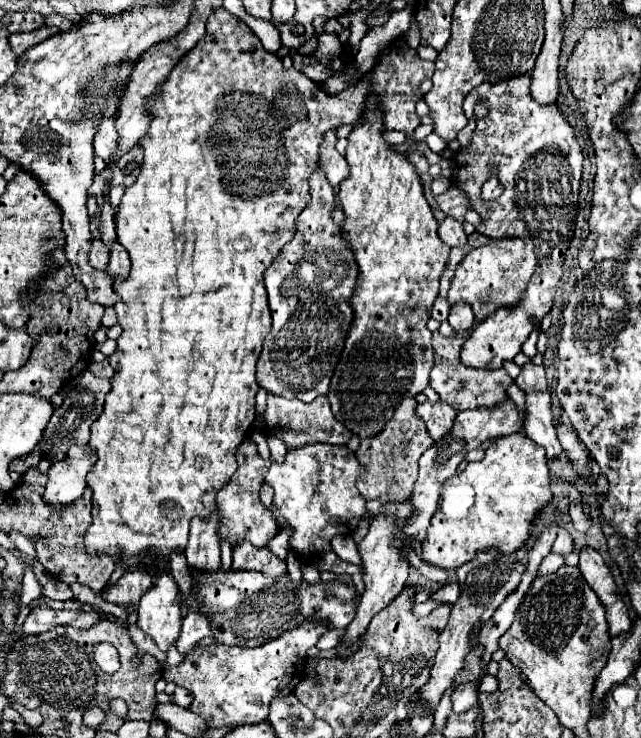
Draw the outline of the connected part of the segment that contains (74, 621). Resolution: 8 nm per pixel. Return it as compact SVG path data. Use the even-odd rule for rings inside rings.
M47 605L33 607L29 617L23 623L23 637L37 635L43 631L49 631L57 625L73 625L73 627L91 627L97 621L99 613L91 611L53 611Z

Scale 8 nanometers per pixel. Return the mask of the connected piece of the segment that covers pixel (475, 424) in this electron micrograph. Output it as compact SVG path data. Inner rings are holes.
M511 399L495 405L495 407L485 407L485 409L469 409L469 411L461 411L457 413L457 419L453 423L453 429L441 437L439 441L435 441L431 445L431 449L427 449L421 459L419 459L419 479L413 487L413 505L415 505L415 515L407 521L405 525L405 533L415 537L417 541L423 541L425 537L425 529L429 527L429 521L433 517L433 513L437 511L439 505L439 493L441 493L441 485L455 475L457 465L465 459L465 455L471 449L477 449L483 441L487 439L497 439L497 437L505 437L511 433L521 431L523 427L523 417L519 415L515 403Z

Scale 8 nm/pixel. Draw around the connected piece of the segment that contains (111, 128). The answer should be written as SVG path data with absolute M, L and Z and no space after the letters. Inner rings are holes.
M103 119L97 127L95 135L95 153L109 163L109 157L117 151L117 129L115 129L115 119Z

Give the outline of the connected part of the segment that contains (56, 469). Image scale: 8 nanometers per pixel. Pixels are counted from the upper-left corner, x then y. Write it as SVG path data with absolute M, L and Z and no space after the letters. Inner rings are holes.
M73 445L67 451L67 459L53 463L47 471L47 485L43 493L43 501L49 505L51 513L61 517L67 507L71 507L87 487L87 475L91 473L89 447Z

